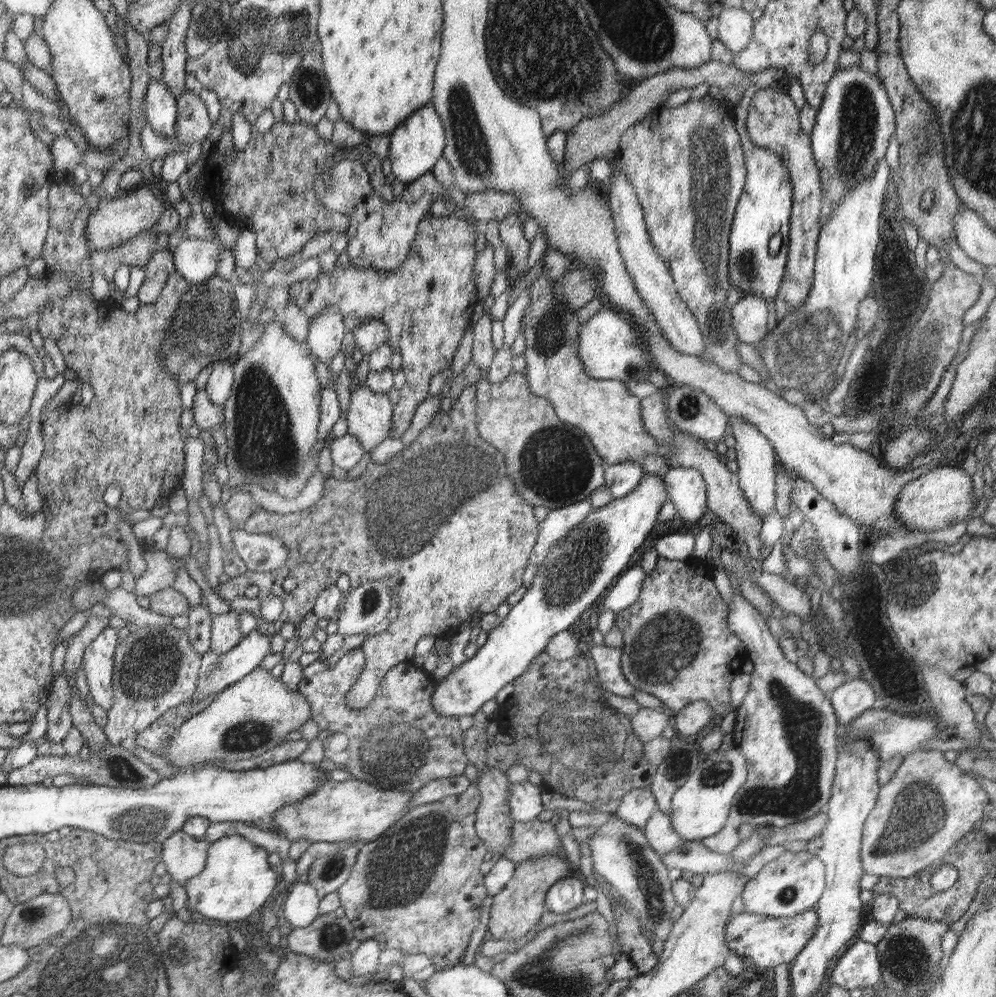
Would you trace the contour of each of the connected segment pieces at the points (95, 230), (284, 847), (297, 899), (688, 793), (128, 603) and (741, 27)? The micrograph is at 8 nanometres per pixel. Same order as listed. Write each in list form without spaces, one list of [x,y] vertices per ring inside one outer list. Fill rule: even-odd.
[[[139,185],[128,196],[120,198],[104,198],[98,208],[91,212],[88,222],[86,222],[86,241],[90,251],[102,251],[106,249],[114,249],[120,247],[130,238],[138,236],[138,234],[150,230],[160,220],[162,212],[174,208],[167,198],[162,198],[158,194],[154,194],[148,186]]]
[[[246,822],[230,823],[235,834],[242,838],[249,839],[250,842],[257,843],[258,846],[265,847],[270,852],[278,852],[281,856],[280,862],[289,858],[289,848],[291,842],[285,837],[272,831],[264,831],[259,827],[248,825]]]
[[[296,880],[283,903],[284,918],[290,922],[293,928],[310,926],[320,914],[320,901],[317,890],[309,882]]]
[[[738,748],[716,750],[708,754],[708,760],[688,777],[688,780],[673,794],[668,816],[672,828],[684,840],[701,841],[713,837],[725,829],[725,823],[732,812],[736,794],[749,776],[745,755]],[[710,760],[712,765],[710,765]]]
[[[118,587],[112,589],[111,593],[100,601],[112,609],[114,616],[116,615],[127,622],[133,622],[138,627],[157,626],[157,624],[167,626],[172,623],[171,617],[156,614],[150,608],[145,609],[138,605],[136,598],[134,593],[128,593],[123,587]]]
[[[718,6],[715,13],[718,16],[718,38],[732,52],[738,54],[744,47],[748,46],[753,35],[754,18],[751,13],[742,7],[724,8]]]

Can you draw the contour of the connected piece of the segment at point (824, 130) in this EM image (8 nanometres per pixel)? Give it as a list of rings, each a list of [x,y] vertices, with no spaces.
[[[859,66],[837,70],[826,87],[824,104],[817,110],[810,135],[813,154],[821,166],[826,198],[832,208],[853,186],[872,174],[886,154],[890,136],[894,134],[895,110],[890,106],[884,87],[877,75],[866,73]]]

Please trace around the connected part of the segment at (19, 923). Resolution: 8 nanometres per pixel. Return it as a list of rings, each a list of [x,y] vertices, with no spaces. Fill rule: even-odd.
[[[58,891],[54,894],[44,893],[22,902],[15,907],[9,918],[3,936],[4,945],[21,945],[22,948],[34,948],[49,938],[60,934],[71,923],[69,902]]]

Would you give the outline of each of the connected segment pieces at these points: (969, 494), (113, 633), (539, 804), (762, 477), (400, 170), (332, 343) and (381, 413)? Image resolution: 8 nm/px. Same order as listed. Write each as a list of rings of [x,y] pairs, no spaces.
[[[941,464],[908,483],[898,495],[895,505],[899,521],[910,532],[932,532],[946,529],[950,527],[950,524],[963,521],[972,510],[976,512],[974,508],[976,508],[979,500],[974,493],[973,480],[966,473],[963,467]]]
[[[106,627],[87,644],[83,654],[84,673],[90,687],[90,696],[100,708],[110,711],[114,705],[112,676],[115,650],[118,644],[118,629]]]
[[[527,779],[518,785],[509,785],[509,805],[512,807],[511,818],[516,822],[531,822],[538,819],[544,811],[542,793],[538,785]]]
[[[730,415],[730,430],[734,436],[736,450],[737,475],[740,476],[740,486],[749,499],[749,505],[760,516],[768,517],[770,513],[778,510],[778,473],[783,470],[781,458],[766,435],[763,435],[751,422],[739,416]]]
[[[430,102],[418,109],[404,124],[398,126],[390,134],[389,158],[392,166],[391,178],[396,181],[409,183],[416,181],[423,174],[430,173],[434,164],[444,155],[448,136],[445,125],[437,113],[436,107]]]
[[[337,306],[323,310],[310,320],[309,330],[304,346],[316,360],[329,364],[336,354],[341,353],[342,341],[347,333],[341,311]]]
[[[359,385],[351,394],[344,412],[347,434],[357,438],[365,452],[371,452],[392,432],[392,406],[384,393],[372,392],[367,386]]]

